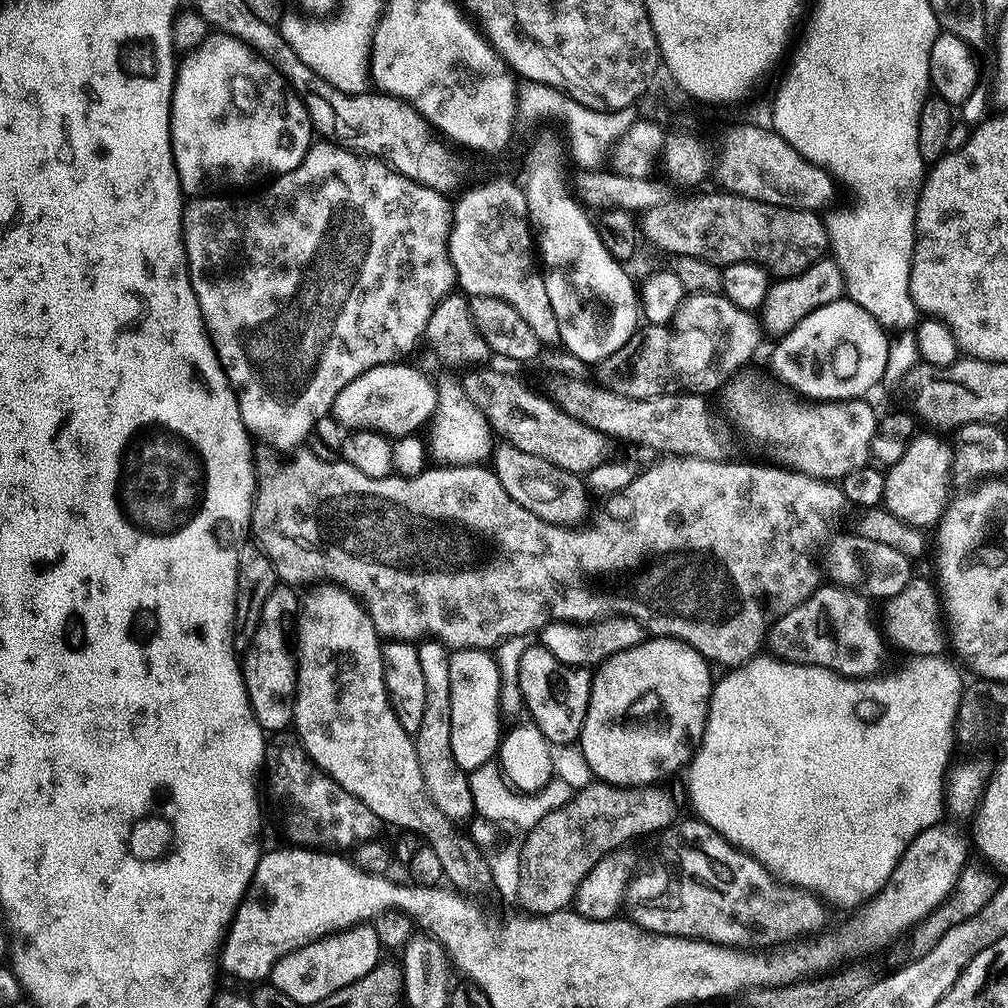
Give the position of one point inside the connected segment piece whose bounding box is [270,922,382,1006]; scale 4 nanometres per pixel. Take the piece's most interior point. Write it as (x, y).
(314, 971)

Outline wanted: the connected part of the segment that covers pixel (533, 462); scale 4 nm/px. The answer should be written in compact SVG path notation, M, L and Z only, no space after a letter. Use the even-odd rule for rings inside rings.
M507 442L501 443L490 457L490 467L508 494L519 504L552 524L577 525L588 510L589 489L575 472L562 470L541 456L530 454Z

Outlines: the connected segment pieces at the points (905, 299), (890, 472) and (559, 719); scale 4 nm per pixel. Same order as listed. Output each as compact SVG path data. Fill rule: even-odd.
M915 207L835 212L826 220L828 242L844 272L847 299L867 310L885 330L911 329L918 320L918 309L910 294L912 251L916 249Z
M916 434L906 446L902 458L894 462L886 472L884 481L886 490L883 507L915 528L927 529L927 524L935 525L944 515L944 509L950 503L948 488L952 483L952 461L954 448L940 436L921 436Z
M533 642L526 650L526 654L522 654L518 659L520 661L520 673L518 674L520 699L523 707L525 709L528 707L529 714L527 715L531 721L536 723L552 746L579 741L590 702L593 673L588 668L575 668L566 662L558 662L558 658L554 658L554 654L550 654L550 650L546 650L539 642Z

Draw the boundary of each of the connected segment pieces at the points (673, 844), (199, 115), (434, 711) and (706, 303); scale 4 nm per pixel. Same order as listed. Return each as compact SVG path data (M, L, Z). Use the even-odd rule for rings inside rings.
M677 819L663 829L664 849L653 858L648 872L631 877L626 908L635 923L667 936L689 936L745 950L768 950L825 931L825 901L816 892L777 879L765 864L735 848L705 820L691 819Z
M210 34L197 46L195 52L189 52L179 61L176 69L176 85L172 91L172 113L170 114L170 130L172 131L172 161L176 164L180 188L184 191L185 197L195 198L205 194L216 194L221 190L232 190L228 188L244 188L255 180L267 181L294 170L298 162L307 154L314 143L314 129L312 120L308 117L306 106L299 96L292 91L287 80L277 72L270 61L264 60L257 52L253 52L248 45L238 38L223 34Z
M437 638L421 639L416 644L416 649L418 650L418 663L422 665L422 678L426 678L426 711L422 714L420 727L414 732L416 753L432 800L444 814L452 817L453 821L460 822L463 816L473 815L474 809L468 773L462 771L458 762L454 762L453 751L450 748L450 649Z
M719 291L689 295L676 312L674 327L676 340L681 344L680 349L673 351L674 364L688 383L685 385L695 393L711 394L715 388L723 389L764 339L759 317L749 309L739 308Z

